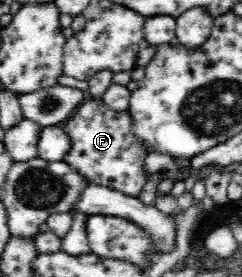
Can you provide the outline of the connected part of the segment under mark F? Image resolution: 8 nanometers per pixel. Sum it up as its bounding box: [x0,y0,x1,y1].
[62,100,146,197]

